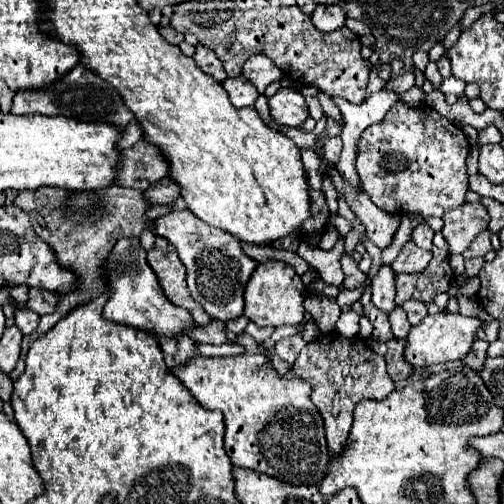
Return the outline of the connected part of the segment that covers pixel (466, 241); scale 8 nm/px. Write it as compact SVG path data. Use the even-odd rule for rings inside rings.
M464 203L460 209L448 211L444 215L442 233L450 245L450 253L464 253L476 235L488 229L490 215L488 209L478 203Z

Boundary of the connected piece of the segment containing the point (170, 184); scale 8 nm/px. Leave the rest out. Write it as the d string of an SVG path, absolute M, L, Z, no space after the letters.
M164 177L160 183L152 185L146 191L146 199L152 205L168 205L172 201L176 201L180 197L180 187L176 185L176 181L172 181L170 177Z

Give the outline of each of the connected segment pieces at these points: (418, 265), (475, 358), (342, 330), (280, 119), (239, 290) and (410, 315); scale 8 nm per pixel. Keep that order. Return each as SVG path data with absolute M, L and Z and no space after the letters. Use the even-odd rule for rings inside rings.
M408 241L396 261L392 263L392 269L396 273L420 273L428 263L430 263L432 253L426 249L420 249L416 243Z
M476 341L470 349L470 353L464 357L464 363L476 371L480 371L484 367L484 361L486 361L486 351L488 351L488 343L486 341Z
M342 313L336 329L344 337L356 337L358 335L358 313Z
M292 87L280 89L274 97L270 97L268 103L274 121L286 127L300 127L310 115L304 95Z
M172 211L164 217L156 219L156 235L166 237L178 251L178 257L186 265L188 271L188 289L194 301L198 301L206 313L214 319L230 321L244 313L244 291L250 275L258 267L248 255L242 253L240 241L230 233L216 229L190 211Z
M406 301L401 307L405 310L407 319L410 321L410 325L412 327L416 327L426 315L428 315L428 311L426 311L426 305L424 303L420 303L420 301Z

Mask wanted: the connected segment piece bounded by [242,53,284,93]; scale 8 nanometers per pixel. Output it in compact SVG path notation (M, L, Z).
M258 53L258 55L252 55L252 57L244 63L242 75L256 85L258 93L264 93L264 89L266 89L270 83L278 81L284 73L282 73L280 69L276 69L276 65L272 65L272 59L268 59L266 55Z

